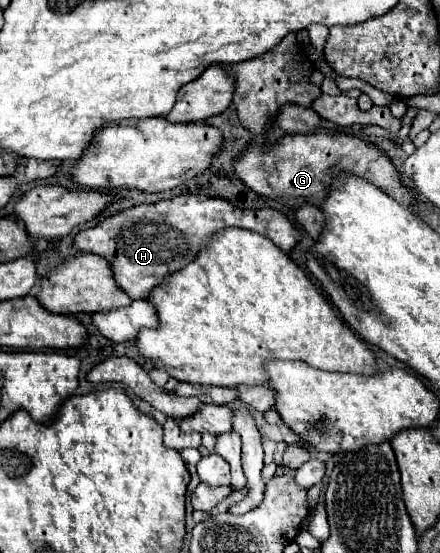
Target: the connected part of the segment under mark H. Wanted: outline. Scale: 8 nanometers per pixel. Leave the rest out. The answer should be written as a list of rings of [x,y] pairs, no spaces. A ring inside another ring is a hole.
[[[187,193],[157,201],[155,205],[137,205],[107,217],[103,223],[81,231],[75,237],[75,245],[83,253],[103,255],[109,261],[119,287],[131,299],[147,299],[169,275],[195,261],[199,251],[207,247],[209,239],[227,227],[257,231],[283,251],[291,251],[299,241],[297,227],[275,209],[239,209],[219,197]]]

